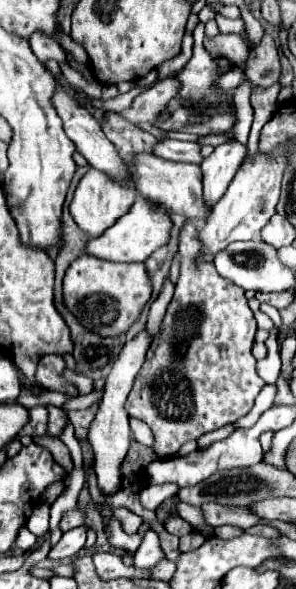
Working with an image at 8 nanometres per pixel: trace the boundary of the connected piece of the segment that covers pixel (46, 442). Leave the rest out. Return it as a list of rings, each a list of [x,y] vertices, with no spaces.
[[[41,435],[41,437],[33,437],[33,443],[41,445],[41,447],[47,447],[49,453],[53,455],[53,459],[63,465],[67,471],[73,469],[73,463],[71,463],[71,455],[69,455],[69,449],[65,447],[65,443],[61,439],[51,439],[47,435]]]

